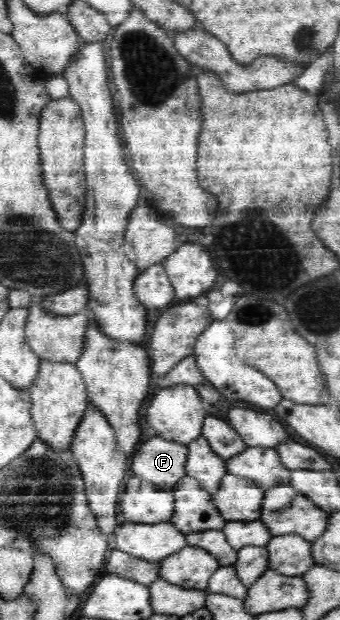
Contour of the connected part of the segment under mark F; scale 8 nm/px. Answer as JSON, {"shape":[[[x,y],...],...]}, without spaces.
{"shape":[[[155,435],[141,444],[129,459],[133,461],[131,472],[140,479],[173,489],[185,478],[189,455],[187,445]]]}

